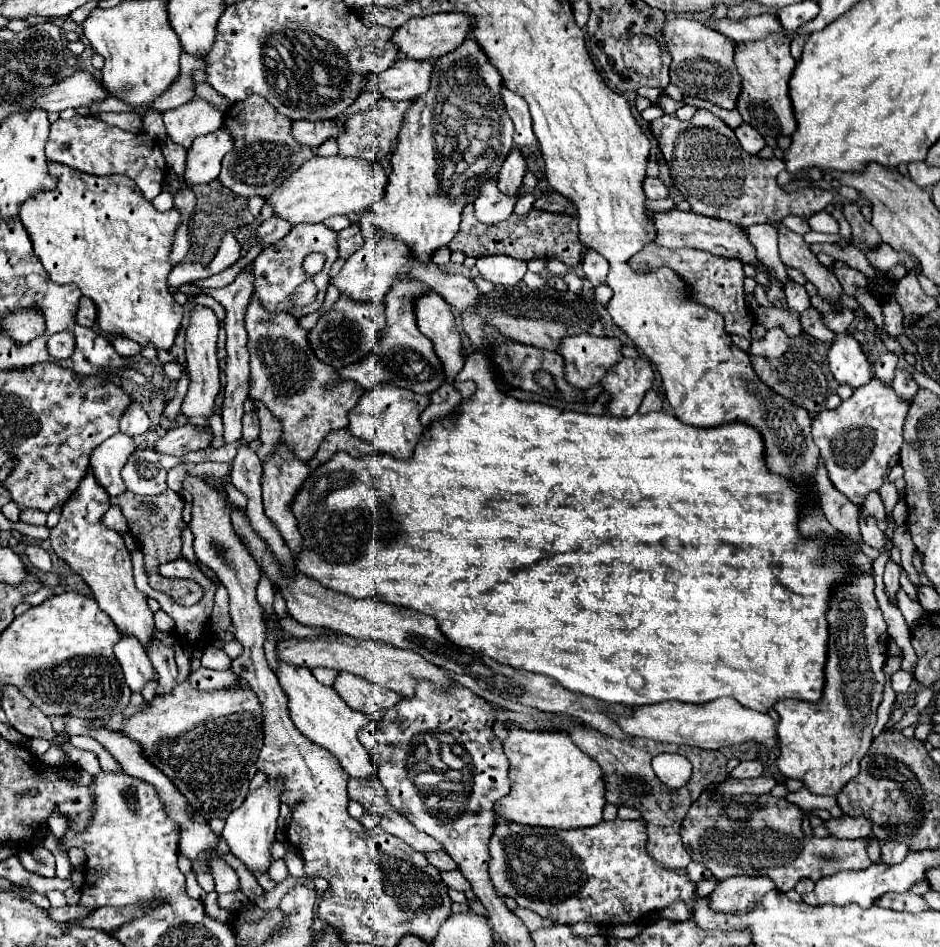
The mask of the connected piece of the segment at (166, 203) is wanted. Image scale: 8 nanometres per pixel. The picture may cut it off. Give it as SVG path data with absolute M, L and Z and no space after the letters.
M168 192L160 193L152 201L154 207L159 211L167 211L174 206L173 196Z

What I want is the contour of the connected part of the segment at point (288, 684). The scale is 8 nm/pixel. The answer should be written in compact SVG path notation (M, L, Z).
M279 663L279 671L277 671L277 679L283 687L283 691L289 697L289 711L291 711L291 719L297 725L297 729L311 741L317 743L325 749L329 749L337 761L341 763L341 767L347 771L349 777L353 779L361 779L367 781L371 777L377 775L377 765L371 759L371 755L367 753L365 745L359 741L357 733L369 723L369 717L361 711L351 709L337 693L333 687L325 687L321 685L309 669L305 667L295 667L295 665L285 665Z

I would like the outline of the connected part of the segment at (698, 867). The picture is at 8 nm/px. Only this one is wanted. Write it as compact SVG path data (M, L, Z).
M695 861L689 863L687 875L689 875L689 881L693 881L693 883L699 883L699 881L703 881L703 879L715 879L715 877L705 869L704 865Z

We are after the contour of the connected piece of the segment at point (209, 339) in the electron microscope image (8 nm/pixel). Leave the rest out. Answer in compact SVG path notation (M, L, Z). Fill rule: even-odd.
M197 307L191 315L191 325L187 327L187 373L189 373L189 391L183 399L181 413L187 417L187 423L193 425L197 431L207 433L209 419L213 415L215 397L221 389L219 383L219 359L217 359L217 331L219 321L209 307Z

